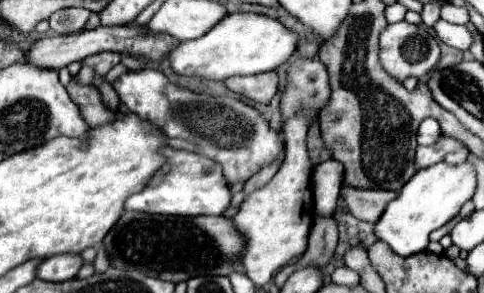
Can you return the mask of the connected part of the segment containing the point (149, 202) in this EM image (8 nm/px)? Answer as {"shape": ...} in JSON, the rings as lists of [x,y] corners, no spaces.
{"shape":[[[172,147],[162,149],[162,153],[168,159],[166,165],[154,175],[154,179],[148,183],[144,191],[128,197],[126,209],[148,211],[148,213],[158,213],[158,215],[184,215],[184,217],[222,215],[224,209],[230,205],[232,193],[230,193],[230,185],[222,173],[220,163],[204,155],[176,151]]]}

